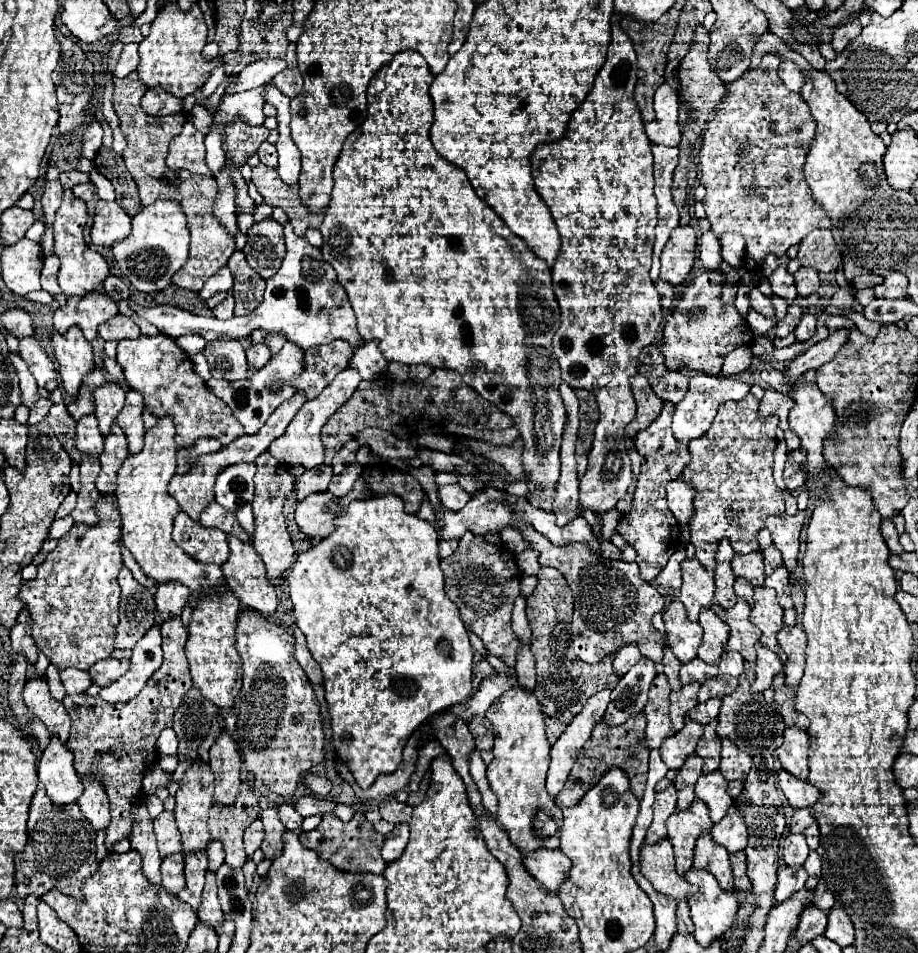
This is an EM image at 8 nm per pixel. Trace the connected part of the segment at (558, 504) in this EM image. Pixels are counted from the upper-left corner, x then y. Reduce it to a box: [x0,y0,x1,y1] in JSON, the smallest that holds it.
[552,382,578,526]

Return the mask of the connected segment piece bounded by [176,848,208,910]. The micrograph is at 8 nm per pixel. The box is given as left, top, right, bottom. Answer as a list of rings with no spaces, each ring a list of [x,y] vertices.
[[[206,848],[200,852],[190,852],[184,856],[186,866],[184,866],[184,874],[186,874],[186,886],[176,894],[182,902],[188,902],[194,906],[194,910],[198,910],[200,906],[200,894],[204,888],[204,872],[208,870],[208,856],[206,856]]]

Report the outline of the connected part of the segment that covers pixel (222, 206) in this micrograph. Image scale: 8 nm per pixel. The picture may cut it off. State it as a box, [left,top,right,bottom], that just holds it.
[212,168,238,238]

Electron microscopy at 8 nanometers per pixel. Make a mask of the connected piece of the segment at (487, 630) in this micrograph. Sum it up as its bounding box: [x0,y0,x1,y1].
[442,532,520,666]

